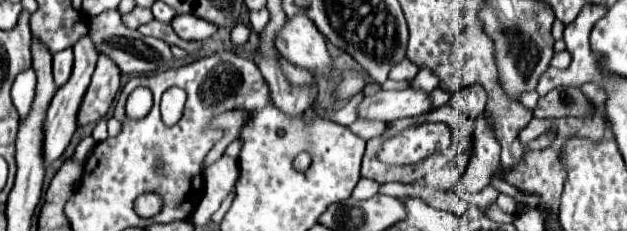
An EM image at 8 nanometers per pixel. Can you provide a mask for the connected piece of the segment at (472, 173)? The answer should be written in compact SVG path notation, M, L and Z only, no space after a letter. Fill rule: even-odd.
M478 117L474 129L474 155L466 173L462 175L466 193L460 195L460 201L464 205L470 203L468 193L478 193L492 181L498 163L500 163L500 143L496 141L496 137L492 137L490 123L484 117Z

